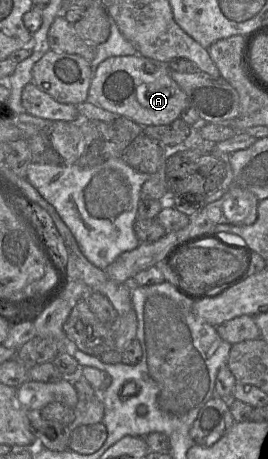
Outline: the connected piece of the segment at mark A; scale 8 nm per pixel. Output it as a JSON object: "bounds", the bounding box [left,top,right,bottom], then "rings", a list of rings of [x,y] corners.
{"bounds":[87,55,189,127],"rings":[[[141,55],[115,56],[101,62],[90,83],[87,101],[109,112],[127,117],[142,127],[166,125],[180,117],[181,112],[189,107],[189,99],[179,85],[171,78],[167,64],[159,65],[154,73],[142,70],[146,57]]]}

